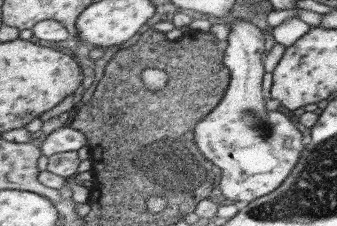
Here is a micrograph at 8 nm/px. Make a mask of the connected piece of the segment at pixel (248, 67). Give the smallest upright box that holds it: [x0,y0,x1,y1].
[193,20,304,203]

